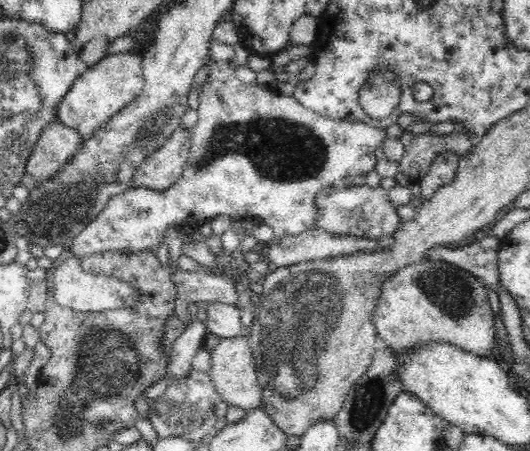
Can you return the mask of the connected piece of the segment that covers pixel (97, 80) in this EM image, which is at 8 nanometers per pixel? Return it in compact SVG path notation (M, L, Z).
M106 54L70 86L69 93L57 106L57 122L77 130L84 140L92 138L111 117L124 110L141 93L144 85L142 71L141 56L137 54Z

